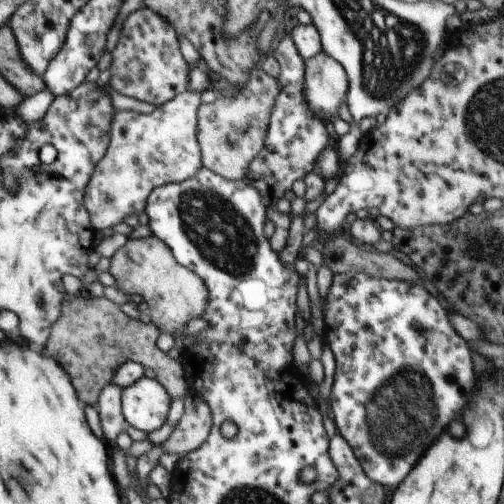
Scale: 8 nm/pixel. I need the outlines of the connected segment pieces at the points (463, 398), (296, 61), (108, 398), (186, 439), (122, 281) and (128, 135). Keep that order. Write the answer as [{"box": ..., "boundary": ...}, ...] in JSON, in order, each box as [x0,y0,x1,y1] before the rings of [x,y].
[{"box":[323,272,476,484],"boundary":[[[347,272],[336,274],[332,280],[332,286],[326,300],[323,300],[323,314],[326,322],[326,335],[324,339],[328,342],[336,360],[336,372],[334,373],[334,384],[328,401],[334,414],[334,423],[338,434],[350,444],[352,452],[360,461],[364,472],[378,484],[400,484],[418,458],[424,454],[424,450],[430,446],[432,440],[436,440],[444,428],[460,414],[460,410],[466,406],[468,398],[472,396],[472,388],[476,384],[473,360],[468,342],[464,341],[450,323],[449,313],[442,308],[440,300],[430,294],[422,284],[408,284],[400,280],[388,280],[374,278],[364,273]]]},{"box":[245,34,329,206],"boundary":[[[290,34],[281,35],[272,55],[280,65],[277,78],[279,94],[270,114],[264,148],[248,166],[249,175],[245,179],[250,186],[258,188],[267,206],[276,206],[284,197],[286,190],[292,189],[296,180],[302,180],[306,174],[314,171],[316,158],[329,146],[328,130],[325,122],[316,118],[316,114],[308,108],[304,100],[304,68],[305,61],[300,56]]]},{"box":[95,384,127,444],"boundary":[[[112,384],[103,389],[99,403],[95,407],[100,414],[102,431],[108,443],[115,444],[118,435],[127,426],[122,414],[121,400],[122,388]]]},{"box":[160,393,212,456],"boundary":[[[189,393],[184,397],[182,419],[160,447],[164,452],[185,456],[204,444],[212,424],[212,412],[206,402]]]},{"box":[108,235,211,334],"boundary":[[[155,235],[148,236],[139,240],[128,239],[123,249],[119,249],[110,259],[110,268],[108,272],[116,280],[116,288],[122,293],[134,296],[146,302],[149,308],[149,315],[152,324],[159,328],[162,333],[176,334],[181,328],[186,328],[189,321],[195,318],[201,318],[207,311],[211,294],[208,293],[206,282],[198,274],[188,270],[176,261],[170,246],[166,242],[159,240]]]},{"box":[88,92,202,231],"boundary":[[[182,92],[175,99],[170,100],[167,104],[158,106],[154,112],[150,114],[138,114],[138,112],[132,112],[131,110],[123,110],[116,114],[115,119],[112,120],[111,125],[111,141],[104,152],[104,155],[99,160],[104,158],[104,164],[100,164],[100,172],[96,172],[96,180],[92,180],[92,188],[88,188],[88,211],[92,212],[92,224],[96,224],[96,231],[106,230],[123,222],[126,216],[130,214],[140,215],[142,211],[147,207],[147,200],[157,187],[164,186],[170,183],[186,182],[188,178],[194,178],[202,168],[202,149],[199,147],[198,140],[198,113],[201,104],[201,94],[198,92]]]}]

